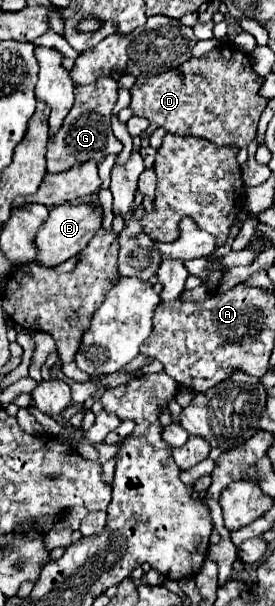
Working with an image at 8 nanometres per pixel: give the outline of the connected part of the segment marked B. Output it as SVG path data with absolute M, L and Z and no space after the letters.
M80 203L80 205L58 205L50 211L46 223L40 227L40 233L36 235L36 247L38 247L38 261L46 267L60 265L62 261L74 257L88 245L88 241L96 235L96 229L102 229L104 221L104 209L102 205L92 203Z

